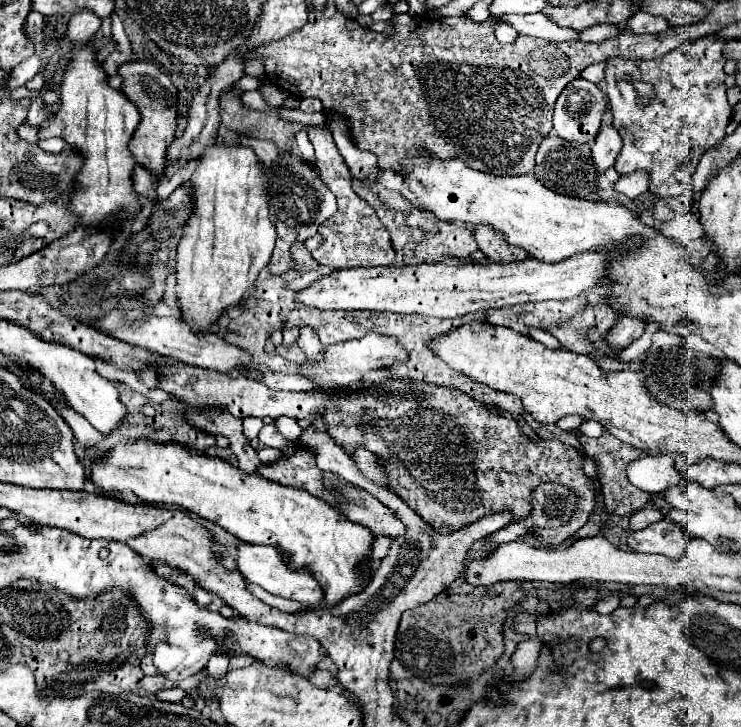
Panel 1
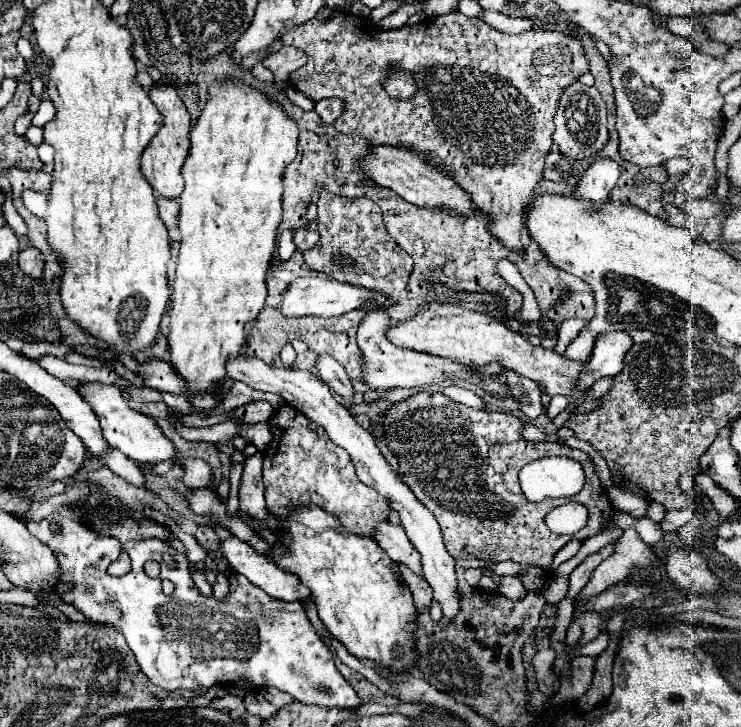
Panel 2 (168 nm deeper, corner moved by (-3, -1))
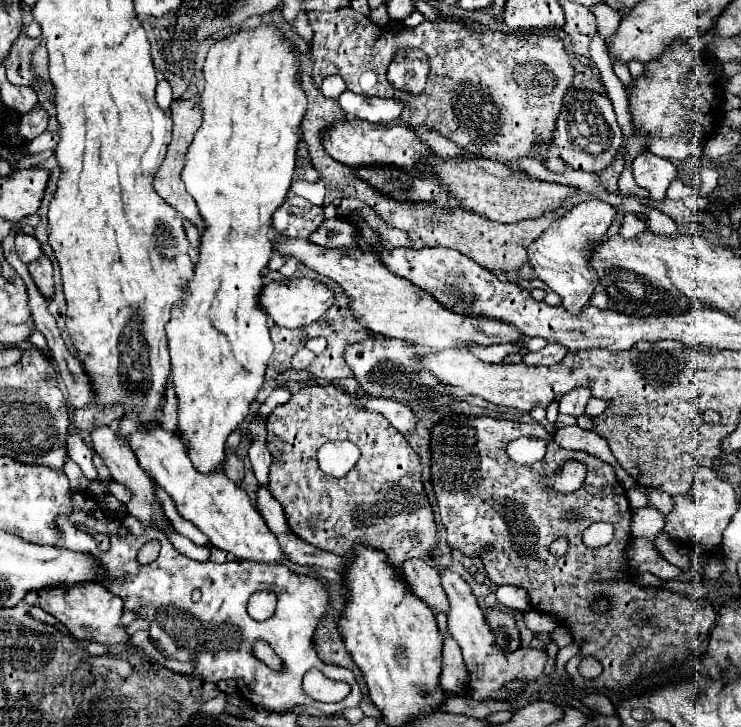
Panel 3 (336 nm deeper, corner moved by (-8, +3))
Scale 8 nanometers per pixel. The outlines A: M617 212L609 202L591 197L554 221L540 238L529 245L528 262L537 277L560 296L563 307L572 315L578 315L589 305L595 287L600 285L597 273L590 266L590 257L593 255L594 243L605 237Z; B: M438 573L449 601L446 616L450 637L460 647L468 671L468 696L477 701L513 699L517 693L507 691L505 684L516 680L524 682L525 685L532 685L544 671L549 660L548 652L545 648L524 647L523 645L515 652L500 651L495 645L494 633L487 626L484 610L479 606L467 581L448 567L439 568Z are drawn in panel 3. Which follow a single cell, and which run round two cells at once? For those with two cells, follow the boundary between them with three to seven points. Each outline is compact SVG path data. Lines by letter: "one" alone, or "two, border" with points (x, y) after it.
A: one
B: one

